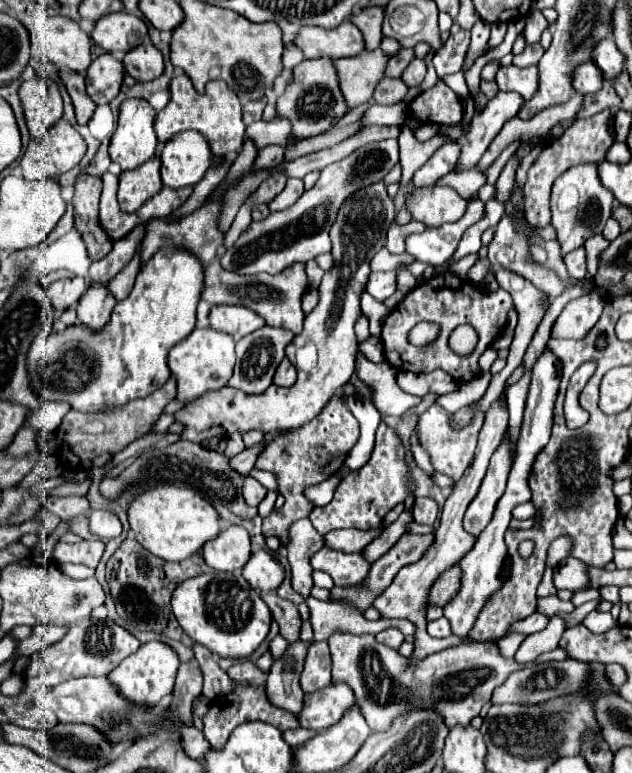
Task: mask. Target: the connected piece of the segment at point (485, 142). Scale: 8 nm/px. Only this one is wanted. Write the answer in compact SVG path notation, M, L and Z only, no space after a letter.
M499 92L487 104L485 112L473 116L473 120L469 124L469 130L465 134L467 144L461 146L461 156L457 160L455 172L469 170L481 160L483 152L487 150L491 140L499 134L503 124L507 120L511 120L513 116L517 116L521 104L523 104L523 98L519 94L515 94L515 92Z

